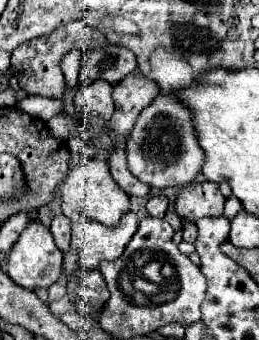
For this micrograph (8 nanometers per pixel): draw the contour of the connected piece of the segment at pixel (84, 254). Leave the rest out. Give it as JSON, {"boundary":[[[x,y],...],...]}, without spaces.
{"boundary":[[[126,213],[118,227],[108,229],[100,223],[88,223],[82,239],[78,241],[78,265],[84,271],[92,271],[100,267],[100,261],[114,261],[118,259],[128,241],[134,237],[138,229],[136,213]]]}

